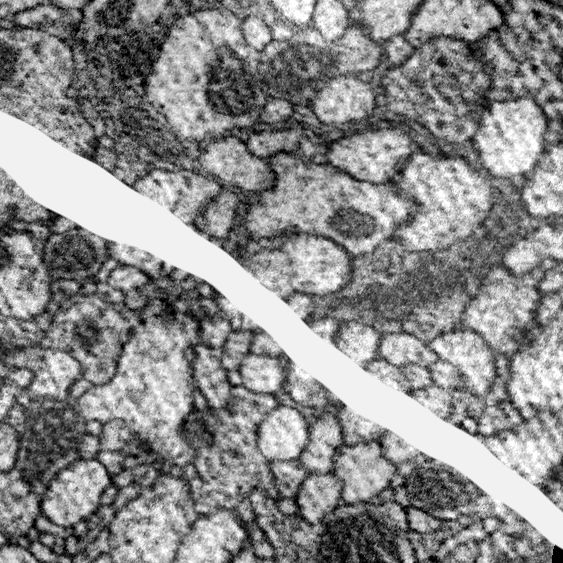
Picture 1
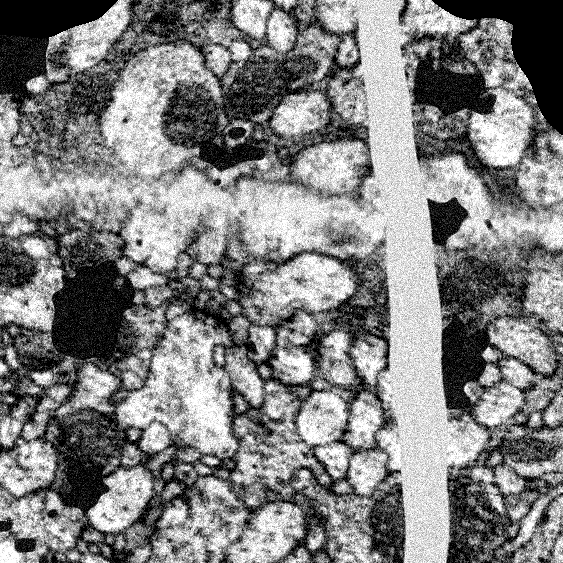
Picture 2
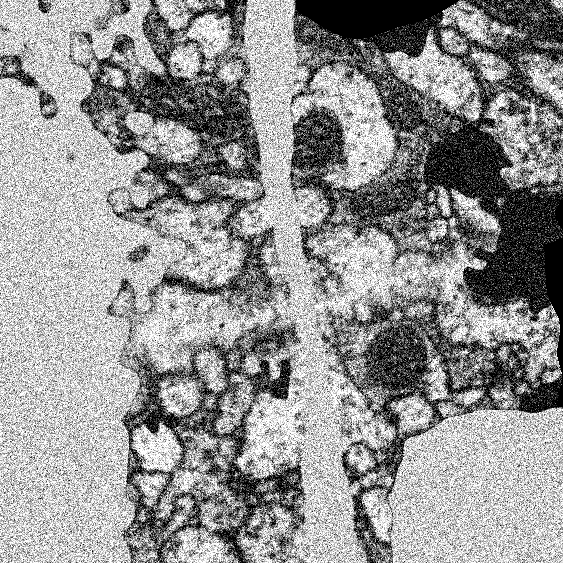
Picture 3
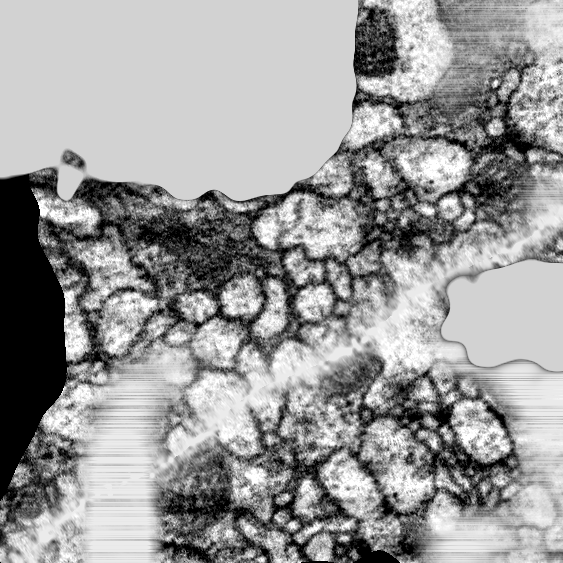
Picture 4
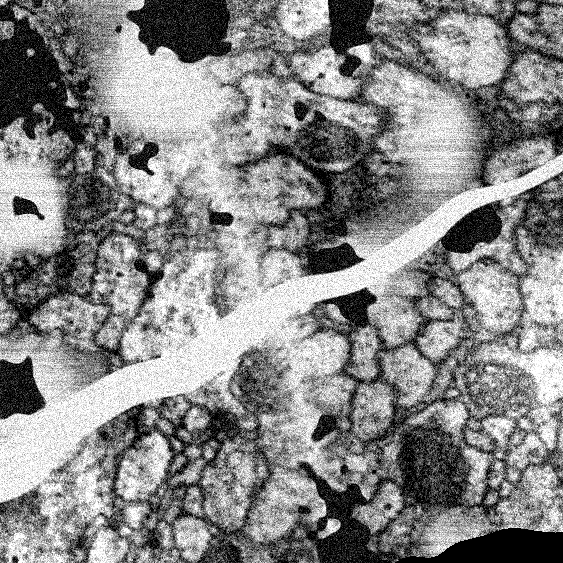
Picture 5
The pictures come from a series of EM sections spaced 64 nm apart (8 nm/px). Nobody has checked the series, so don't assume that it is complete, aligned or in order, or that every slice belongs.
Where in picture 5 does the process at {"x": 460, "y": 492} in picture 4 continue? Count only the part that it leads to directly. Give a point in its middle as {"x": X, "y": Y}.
{"x": 193, "y": 503}

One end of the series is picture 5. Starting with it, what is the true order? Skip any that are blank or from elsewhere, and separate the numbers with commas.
5, 4, 1, 2, 3

